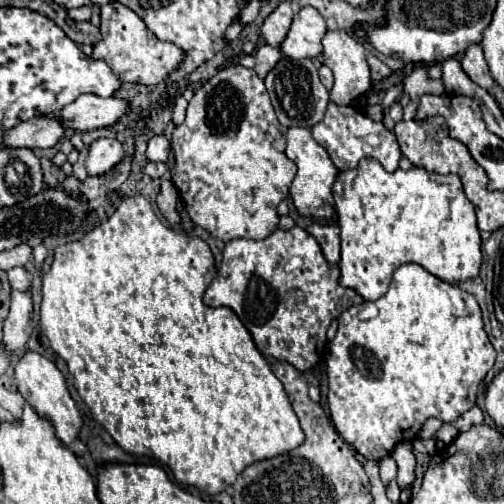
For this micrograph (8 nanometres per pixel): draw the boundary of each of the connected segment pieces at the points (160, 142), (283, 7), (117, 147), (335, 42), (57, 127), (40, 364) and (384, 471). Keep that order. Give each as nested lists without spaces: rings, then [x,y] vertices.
[[[153,136],[149,140],[149,146],[147,146],[145,156],[151,162],[167,162],[169,152],[171,152],[171,142],[165,136]]]
[[[281,2],[269,16],[267,20],[263,22],[263,28],[261,28],[261,34],[265,38],[265,42],[273,48],[281,48],[283,40],[287,38],[287,32],[291,28],[291,20],[293,20],[293,10],[291,10],[291,4],[289,2]]]
[[[99,138],[89,146],[89,154],[85,158],[85,168],[89,176],[99,176],[119,164],[125,156],[123,144],[119,140]]]
[[[329,30],[323,38],[323,58],[335,76],[335,84],[329,92],[331,102],[347,106],[371,88],[365,46],[351,34]]]
[[[31,118],[23,124],[17,124],[11,128],[11,132],[5,134],[1,146],[5,148],[53,148],[61,136],[65,134],[65,128],[55,118]]]
[[[25,352],[25,356],[19,360],[19,364],[15,366],[15,380],[17,380],[17,390],[21,392],[21,396],[41,414],[51,418],[53,426],[55,426],[55,434],[59,440],[63,440],[63,444],[73,444],[79,438],[79,432],[83,428],[83,418],[81,412],[77,408],[77,404],[73,402],[65,378],[63,374],[57,370],[57,366],[47,360],[45,356],[37,354],[37,352]]]
[[[388,455],[379,460],[377,466],[379,466],[379,476],[381,476],[383,484],[389,486],[389,482],[393,482],[397,476],[397,465],[394,458]]]

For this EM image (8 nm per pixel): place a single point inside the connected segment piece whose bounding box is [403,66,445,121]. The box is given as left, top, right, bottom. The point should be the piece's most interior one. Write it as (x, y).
(417, 82)

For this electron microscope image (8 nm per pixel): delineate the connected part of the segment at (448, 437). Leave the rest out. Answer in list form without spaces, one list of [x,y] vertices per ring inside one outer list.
[[[443,424],[439,430],[437,430],[437,434],[435,434],[435,438],[437,440],[441,440],[445,446],[447,444],[451,444],[453,440],[455,440],[455,436],[457,436],[459,432],[457,432],[457,428],[455,426],[451,426],[451,424]]]

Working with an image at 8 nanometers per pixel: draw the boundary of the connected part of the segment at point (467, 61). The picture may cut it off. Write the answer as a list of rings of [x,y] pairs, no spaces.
[[[469,44],[467,46],[467,50],[463,54],[463,60],[461,60],[461,68],[481,88],[491,90],[495,86],[495,82],[493,82],[493,78],[489,74],[489,68],[487,68],[487,62],[483,58],[483,50],[481,50],[479,44]]]

